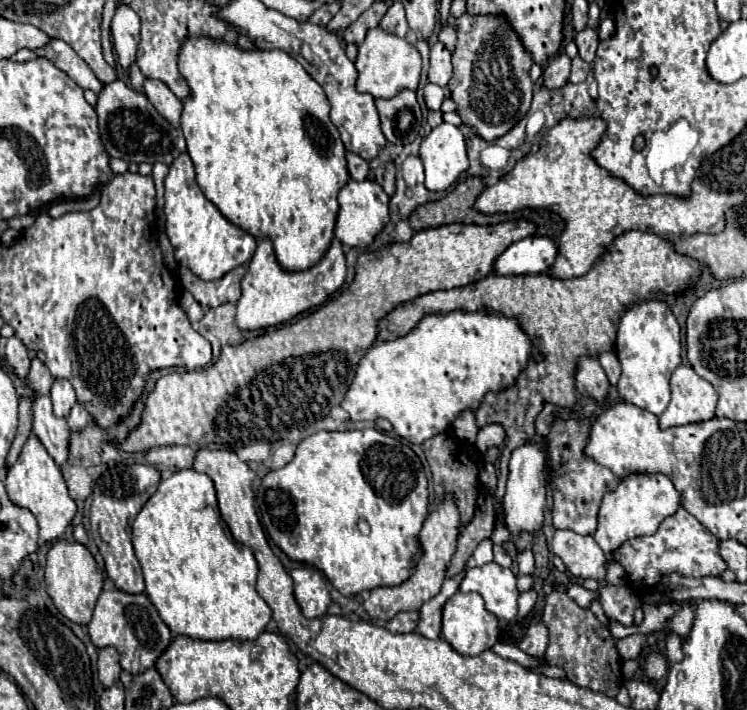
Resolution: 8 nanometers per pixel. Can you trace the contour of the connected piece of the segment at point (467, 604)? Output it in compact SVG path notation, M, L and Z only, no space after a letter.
M456 591L442 609L442 637L460 655L480 655L498 641L498 619L484 609L482 597L478 593Z

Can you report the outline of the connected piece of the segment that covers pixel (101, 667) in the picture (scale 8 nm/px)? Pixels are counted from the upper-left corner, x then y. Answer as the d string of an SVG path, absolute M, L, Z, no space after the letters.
M104 647L98 651L98 677L104 687L112 687L120 677L120 655L114 647Z

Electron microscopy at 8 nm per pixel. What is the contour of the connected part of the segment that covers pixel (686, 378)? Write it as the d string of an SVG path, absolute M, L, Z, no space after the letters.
M680 365L670 377L672 399L660 415L660 427L698 423L714 417L718 393L690 365Z

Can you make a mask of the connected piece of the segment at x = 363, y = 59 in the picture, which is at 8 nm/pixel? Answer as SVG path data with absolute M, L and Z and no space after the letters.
M376 27L368 31L362 45L358 45L358 55L354 59L354 67L358 71L356 79L356 91L370 93L376 99L392 99L402 89L416 91L420 83L420 71L422 71L422 59L414 45L410 45L406 39L398 35L390 35L384 29Z

